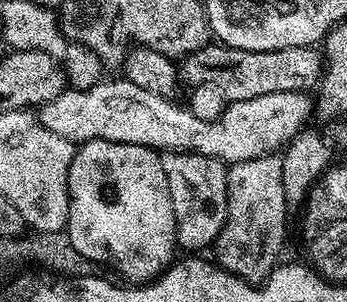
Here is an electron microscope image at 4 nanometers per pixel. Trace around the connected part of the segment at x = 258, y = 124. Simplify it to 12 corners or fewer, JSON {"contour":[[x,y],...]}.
{"contour":[[118,76],[66,88],[40,122],[226,164],[280,151],[315,102],[271,92],[201,120]]}

